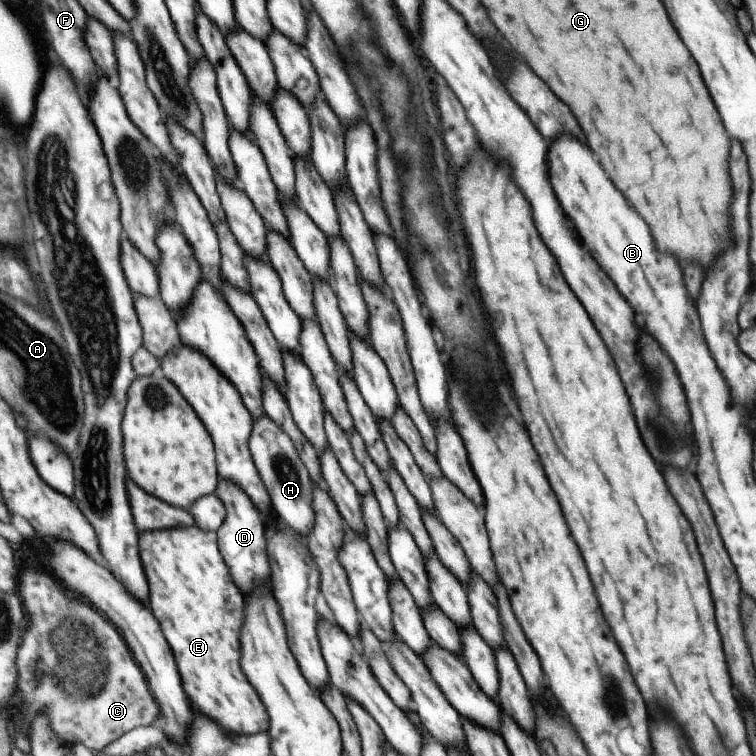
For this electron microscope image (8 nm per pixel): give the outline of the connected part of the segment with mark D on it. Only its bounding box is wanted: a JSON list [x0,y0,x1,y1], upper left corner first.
[215,479,271,594]

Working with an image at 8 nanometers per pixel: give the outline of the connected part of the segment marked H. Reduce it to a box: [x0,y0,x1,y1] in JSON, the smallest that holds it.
[249,417,315,537]

